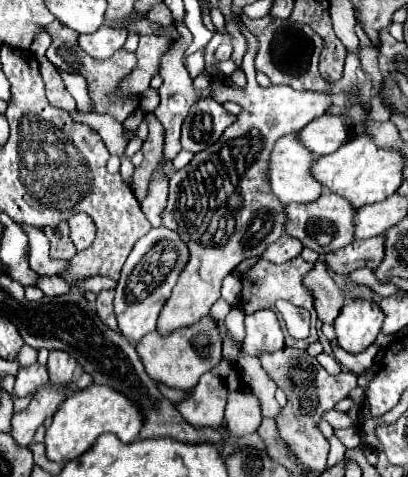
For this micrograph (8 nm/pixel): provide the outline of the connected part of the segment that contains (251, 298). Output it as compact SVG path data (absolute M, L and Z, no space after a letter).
M259 257L257 263L245 275L241 275L243 289L241 289L241 301L239 301L239 305L245 311L245 315L249 315L249 313L253 313L257 309L263 309L263 307L273 309L277 299L285 299L285 301L289 301L293 305L305 307L311 313L311 333L315 333L313 297L307 295L307 289L303 289L303 285L301 285L301 279L307 273L307 269L311 269L311 263L303 261L301 257L293 257L293 259L289 259L287 263L281 263L281 265L273 265L273 263L265 261L263 257Z

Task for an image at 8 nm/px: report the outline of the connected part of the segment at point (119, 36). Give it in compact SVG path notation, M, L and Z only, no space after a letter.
M103 25L99 31L91 35L79 35L79 47L95 59L109 59L115 51L119 51L125 45L125 39L127 39L125 29L117 31Z

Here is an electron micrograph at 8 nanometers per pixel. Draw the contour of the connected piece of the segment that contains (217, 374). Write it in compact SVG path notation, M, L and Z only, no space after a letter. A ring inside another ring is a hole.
M221 361L211 373L199 379L199 385L191 389L189 397L177 405L179 413L195 429L215 429L223 427L223 409L229 395L229 385L237 389L241 383L239 373L227 361Z

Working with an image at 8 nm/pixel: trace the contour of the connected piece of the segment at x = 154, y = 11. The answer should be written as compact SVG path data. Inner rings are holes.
M159 3L151 8L151 11L145 15L149 21L157 23L164 27L169 27L173 25L173 22L166 22L172 17L172 13L169 8L163 3Z

